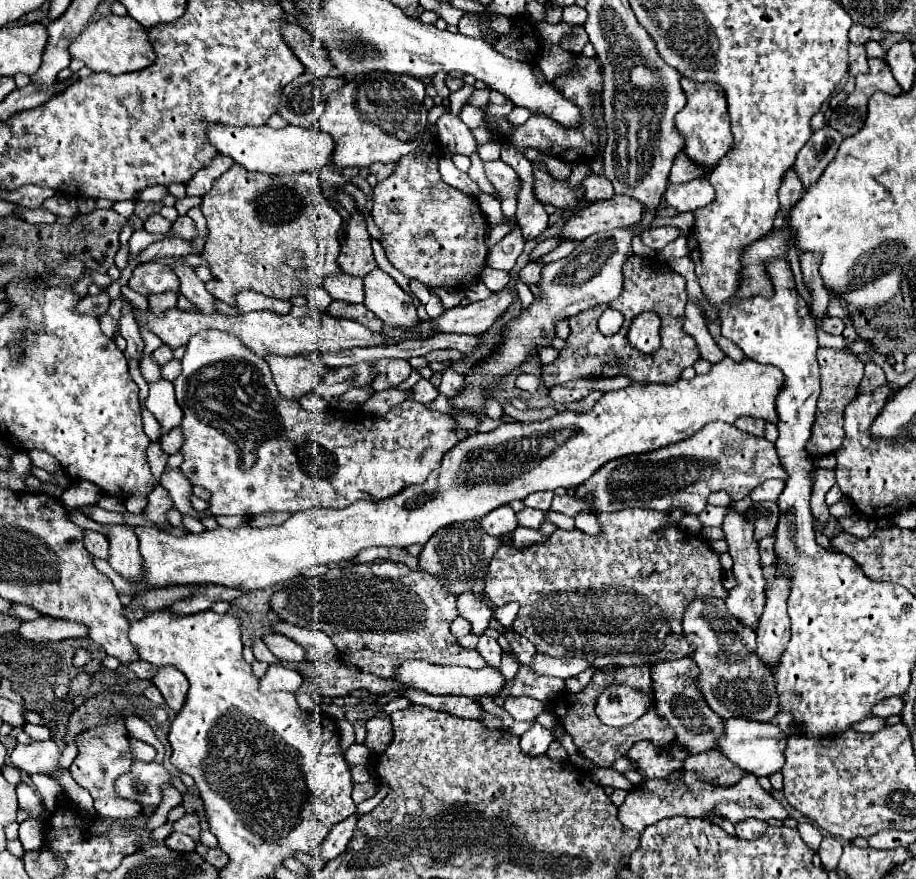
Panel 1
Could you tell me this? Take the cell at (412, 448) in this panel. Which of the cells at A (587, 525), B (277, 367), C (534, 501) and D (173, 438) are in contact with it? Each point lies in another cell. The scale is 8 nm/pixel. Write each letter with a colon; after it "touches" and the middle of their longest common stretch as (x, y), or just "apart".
A: apart
B: touches (276, 384)
C: apart
D: touches (183, 437)

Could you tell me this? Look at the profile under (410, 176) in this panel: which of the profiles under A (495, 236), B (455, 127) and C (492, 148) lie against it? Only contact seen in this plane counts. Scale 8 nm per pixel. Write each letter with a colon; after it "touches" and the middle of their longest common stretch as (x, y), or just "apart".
A: touches (485, 238)
B: touches (439, 143)
C: apart

